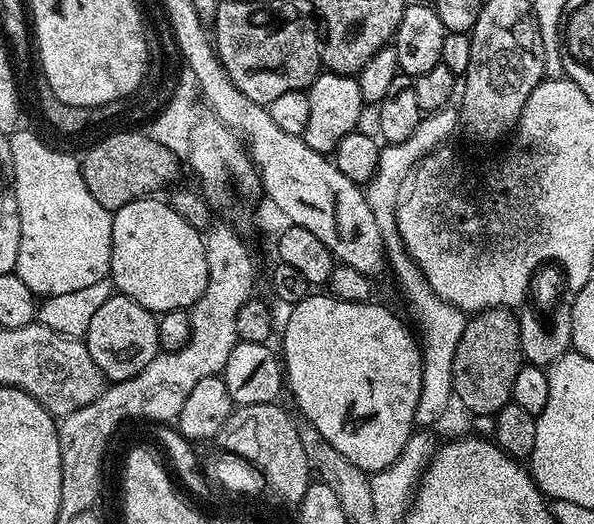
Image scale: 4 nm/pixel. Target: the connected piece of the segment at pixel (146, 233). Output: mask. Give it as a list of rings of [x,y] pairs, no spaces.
[[[154,196],[145,198],[135,198],[133,202],[124,204],[112,214],[112,252],[110,253],[110,272],[109,279],[114,283],[115,291],[119,294],[127,294],[132,300],[136,300],[136,304],[140,304],[146,310],[153,312],[155,315],[161,316],[170,310],[185,310],[193,307],[196,300],[200,300],[200,296],[204,292],[204,288],[208,284],[208,260],[206,259],[206,243],[203,235],[196,228],[192,228],[192,224],[188,224],[188,220],[184,220],[184,216],[180,216],[170,206],[169,201],[162,200]]]

